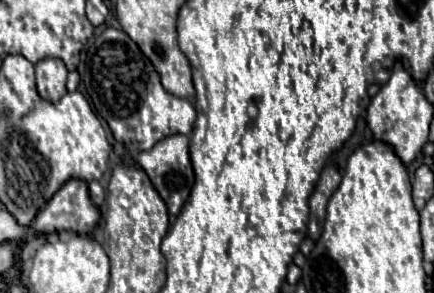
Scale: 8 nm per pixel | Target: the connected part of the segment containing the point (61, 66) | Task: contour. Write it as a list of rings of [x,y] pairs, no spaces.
[[[49,57],[43,59],[35,65],[35,75],[37,75],[37,91],[43,99],[57,101],[61,95],[67,93],[67,67],[61,59]]]

